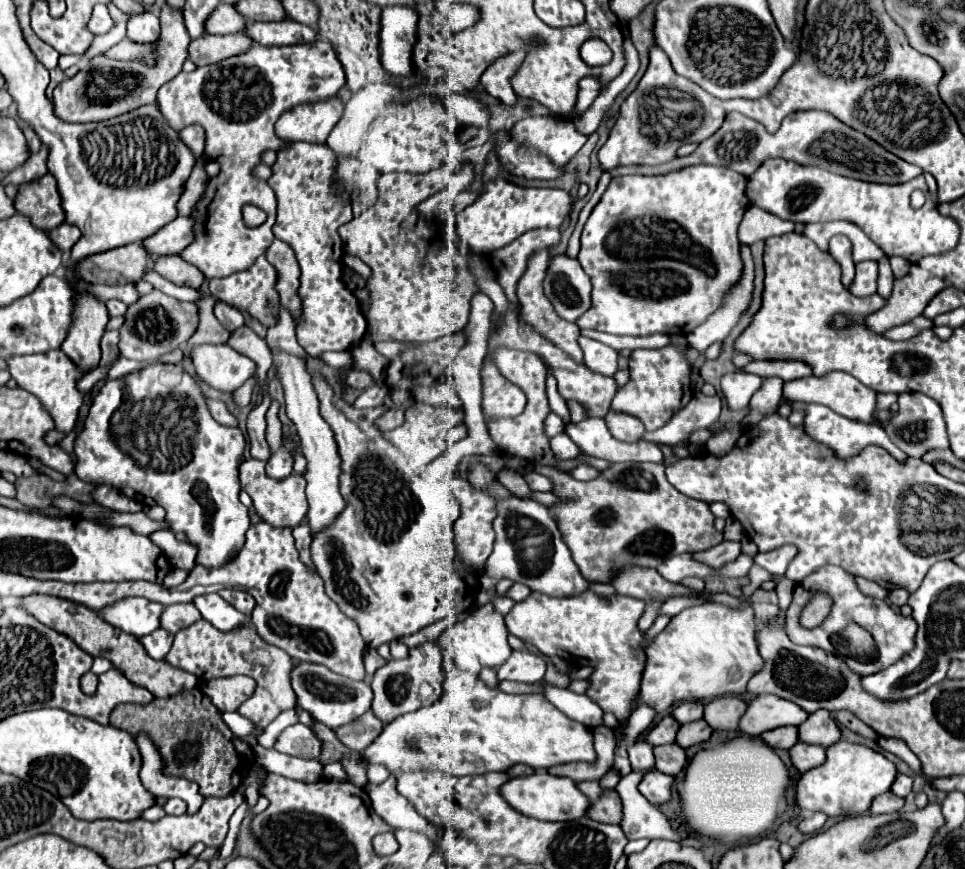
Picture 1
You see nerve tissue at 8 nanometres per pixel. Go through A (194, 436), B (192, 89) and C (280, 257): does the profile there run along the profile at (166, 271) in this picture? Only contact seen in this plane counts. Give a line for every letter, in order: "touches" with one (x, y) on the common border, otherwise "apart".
A: apart
B: touches (192, 264)
C: apart

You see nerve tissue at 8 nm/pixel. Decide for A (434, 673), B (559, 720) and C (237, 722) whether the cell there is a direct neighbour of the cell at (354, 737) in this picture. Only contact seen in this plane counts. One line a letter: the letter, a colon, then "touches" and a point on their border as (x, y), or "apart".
A: touches (377, 716)
B: touches (374, 739)
C: apart

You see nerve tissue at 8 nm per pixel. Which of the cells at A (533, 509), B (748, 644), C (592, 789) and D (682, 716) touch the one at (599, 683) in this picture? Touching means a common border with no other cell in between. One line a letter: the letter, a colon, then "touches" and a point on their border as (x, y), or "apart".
A: touches (559, 596)
B: touches (641, 675)
C: apart
D: apart

